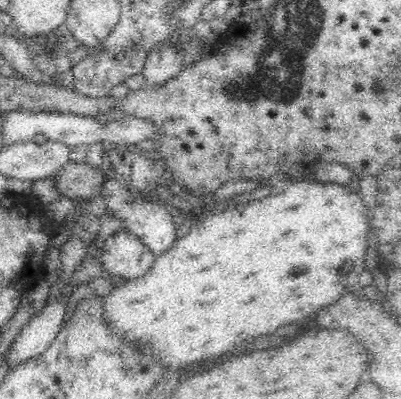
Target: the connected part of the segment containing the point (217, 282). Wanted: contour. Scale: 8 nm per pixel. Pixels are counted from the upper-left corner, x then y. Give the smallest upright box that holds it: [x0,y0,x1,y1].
[102,177,368,368]

